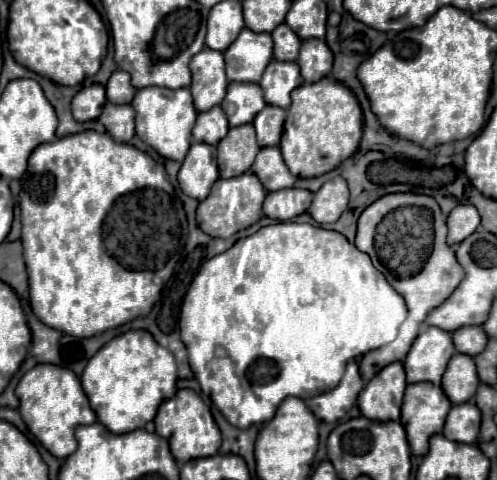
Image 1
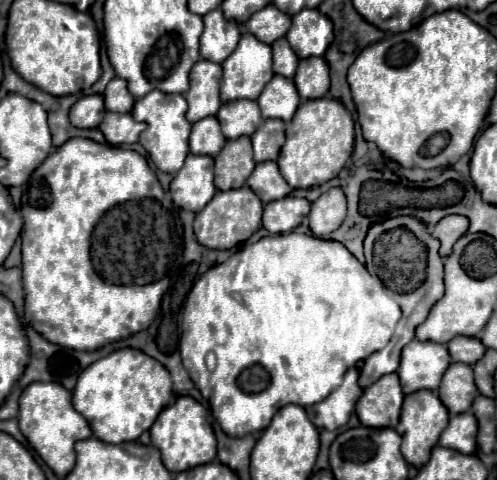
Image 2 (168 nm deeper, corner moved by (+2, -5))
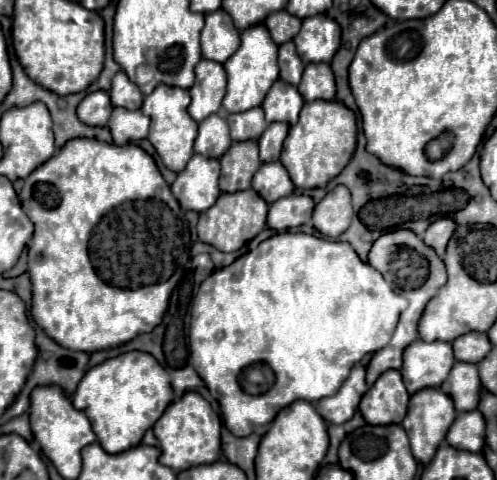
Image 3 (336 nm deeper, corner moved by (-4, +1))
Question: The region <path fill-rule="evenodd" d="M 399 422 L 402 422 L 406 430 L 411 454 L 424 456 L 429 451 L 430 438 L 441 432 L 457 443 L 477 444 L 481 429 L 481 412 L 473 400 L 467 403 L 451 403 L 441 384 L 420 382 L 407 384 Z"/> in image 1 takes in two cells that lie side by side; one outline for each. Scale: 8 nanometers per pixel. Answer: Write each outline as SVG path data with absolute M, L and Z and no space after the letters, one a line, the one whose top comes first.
M407 384L399 422L402 422L406 430L411 454L426 455L430 438L443 432L443 424L452 405L441 384Z
M473 400L453 404L443 424L443 434L457 443L477 444L480 429L481 412Z

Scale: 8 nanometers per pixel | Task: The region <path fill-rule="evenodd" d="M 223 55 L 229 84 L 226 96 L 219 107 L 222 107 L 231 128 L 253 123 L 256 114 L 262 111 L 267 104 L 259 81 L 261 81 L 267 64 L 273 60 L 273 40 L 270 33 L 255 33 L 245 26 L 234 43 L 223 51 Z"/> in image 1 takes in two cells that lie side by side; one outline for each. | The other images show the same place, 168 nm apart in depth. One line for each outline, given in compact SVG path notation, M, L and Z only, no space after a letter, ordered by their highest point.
M246 26L242 28L238 38L223 51L225 72L229 82L259 83L267 64L273 60L273 40L270 33L255 33Z
M229 82L226 96L222 100L222 107L230 127L239 127L253 120L266 107L263 91L259 83Z

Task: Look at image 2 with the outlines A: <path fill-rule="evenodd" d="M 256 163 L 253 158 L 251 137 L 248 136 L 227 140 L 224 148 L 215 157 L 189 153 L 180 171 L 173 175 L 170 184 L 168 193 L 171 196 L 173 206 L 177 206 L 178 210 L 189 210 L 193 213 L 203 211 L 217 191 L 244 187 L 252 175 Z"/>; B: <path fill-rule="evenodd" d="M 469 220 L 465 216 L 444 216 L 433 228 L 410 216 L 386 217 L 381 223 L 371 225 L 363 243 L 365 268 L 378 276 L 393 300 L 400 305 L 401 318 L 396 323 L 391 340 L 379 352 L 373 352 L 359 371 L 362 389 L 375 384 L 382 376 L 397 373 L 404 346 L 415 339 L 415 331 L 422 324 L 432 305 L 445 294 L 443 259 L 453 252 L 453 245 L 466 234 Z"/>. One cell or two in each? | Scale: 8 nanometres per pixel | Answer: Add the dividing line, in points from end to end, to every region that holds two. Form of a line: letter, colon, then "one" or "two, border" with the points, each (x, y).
A: two, border (215, 157), (214, 186), (217, 190)
B: two, border (430, 228), (431, 235), (439, 244), (438, 253), (443, 258)

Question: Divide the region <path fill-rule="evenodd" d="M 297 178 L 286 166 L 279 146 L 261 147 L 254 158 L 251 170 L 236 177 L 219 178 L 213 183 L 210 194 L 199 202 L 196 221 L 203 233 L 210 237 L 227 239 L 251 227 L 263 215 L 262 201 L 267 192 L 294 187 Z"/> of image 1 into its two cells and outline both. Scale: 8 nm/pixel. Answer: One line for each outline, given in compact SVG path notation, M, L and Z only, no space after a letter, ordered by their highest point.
M279 146L261 147L254 158L251 170L261 179L267 192L294 187L297 181L286 166Z
M252 170L236 177L219 178L213 183L210 194L199 202L196 210L196 221L203 233L210 237L227 239L251 227L263 215L262 201L265 200L267 191L261 179Z

